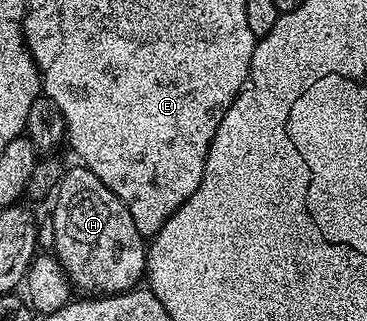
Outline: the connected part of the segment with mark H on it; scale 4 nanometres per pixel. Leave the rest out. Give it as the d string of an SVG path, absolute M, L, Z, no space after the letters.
M74 165L74 169L66 168L57 182L52 252L74 290L82 289L85 295L128 293L146 276L146 238L135 227L125 204L90 169Z

